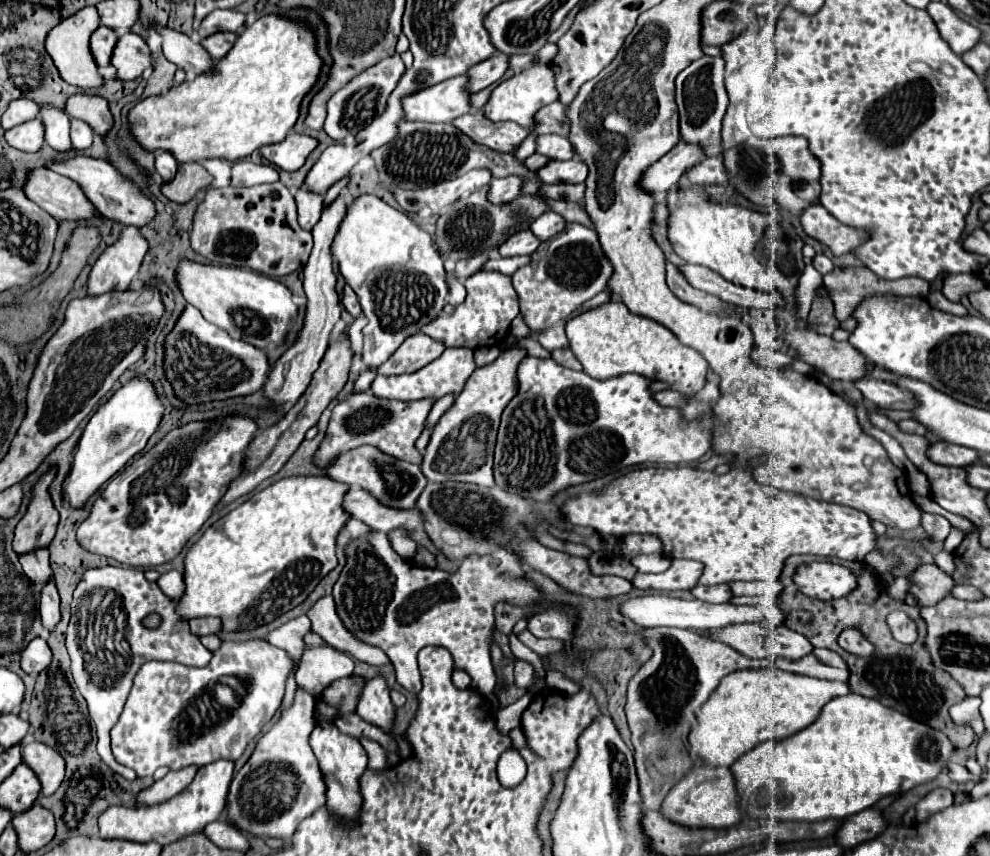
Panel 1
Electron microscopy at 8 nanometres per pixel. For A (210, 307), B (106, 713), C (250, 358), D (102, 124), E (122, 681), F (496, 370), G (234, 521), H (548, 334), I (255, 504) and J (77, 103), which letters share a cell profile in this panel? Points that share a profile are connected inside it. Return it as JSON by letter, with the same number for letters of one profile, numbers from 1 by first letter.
{"A":1,"B":2,"C":3,"D":4,"E":2,"F":5,"G":6,"H":7,"I":6,"J":4}

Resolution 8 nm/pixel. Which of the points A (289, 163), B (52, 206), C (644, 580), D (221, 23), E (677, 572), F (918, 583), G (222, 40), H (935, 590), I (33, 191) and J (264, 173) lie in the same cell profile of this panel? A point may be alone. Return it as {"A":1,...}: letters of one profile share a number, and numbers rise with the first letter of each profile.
{"A":1,"B":2,"C":3,"D":4,"E":3,"F":5,"G":6,"H":5,"I":2,"J":7}

